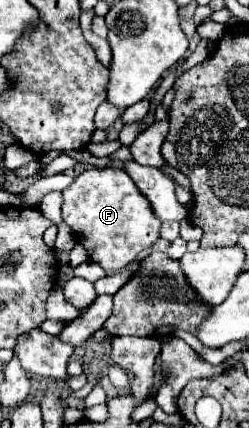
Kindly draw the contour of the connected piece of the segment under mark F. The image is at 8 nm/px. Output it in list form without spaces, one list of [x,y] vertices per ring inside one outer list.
[[[115,167],[89,169],[63,191],[63,221],[75,231],[89,257],[105,271],[121,271],[135,263],[135,257],[159,239],[161,227],[161,221],[151,215],[147,199],[131,183],[131,177]]]

